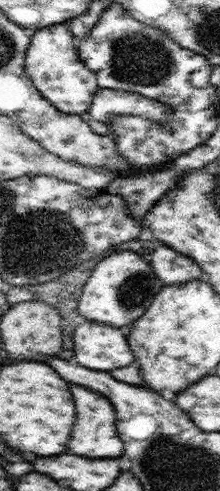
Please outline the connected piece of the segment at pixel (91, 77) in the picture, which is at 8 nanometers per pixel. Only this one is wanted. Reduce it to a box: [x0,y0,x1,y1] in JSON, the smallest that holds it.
[25,24,98,115]

